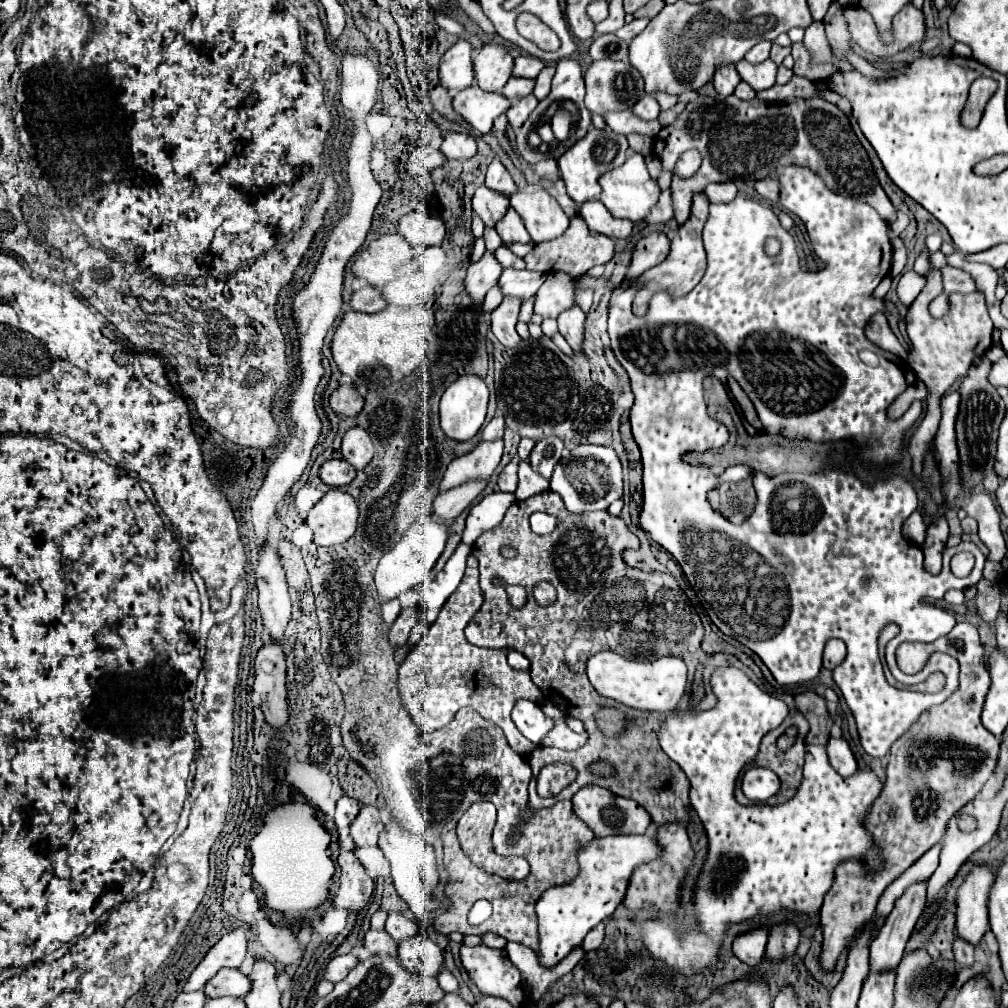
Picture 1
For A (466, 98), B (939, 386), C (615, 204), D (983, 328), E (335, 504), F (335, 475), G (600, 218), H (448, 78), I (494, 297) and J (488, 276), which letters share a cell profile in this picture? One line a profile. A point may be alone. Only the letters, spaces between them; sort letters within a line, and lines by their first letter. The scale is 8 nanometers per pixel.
A
B D
C
E
F
G
H
I
J

